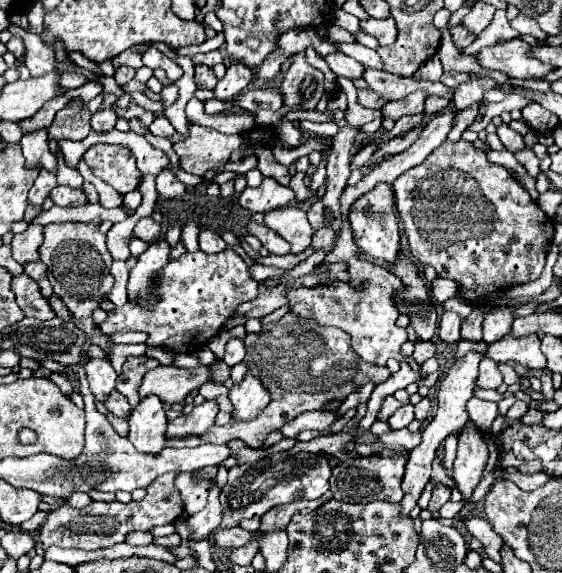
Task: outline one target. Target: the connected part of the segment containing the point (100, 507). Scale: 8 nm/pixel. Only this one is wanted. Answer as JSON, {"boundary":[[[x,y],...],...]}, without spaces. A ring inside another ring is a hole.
{"boundary":[[[162,474],[158,476],[150,488],[144,500],[120,504],[120,502],[92,502],[86,508],[54,508],[46,522],[40,528],[40,542],[48,546],[60,546],[60,548],[78,548],[78,550],[98,550],[108,548],[112,544],[124,542],[126,534],[134,530],[150,530],[158,524],[170,524],[174,518],[178,518],[184,510],[184,504],[180,500],[180,494],[174,486],[176,474]]]}

